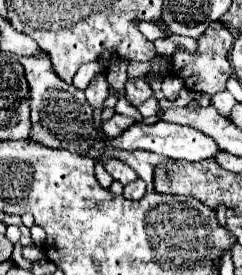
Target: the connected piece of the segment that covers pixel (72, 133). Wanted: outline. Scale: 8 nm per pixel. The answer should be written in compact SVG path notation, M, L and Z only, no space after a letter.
M48 56L46 60L20 60L20 64L24 66L26 80L30 86L30 108L32 108L30 140L48 148L58 148L80 156L88 156L88 150L94 148L100 136L92 116L92 108L90 104L86 104L84 92L58 78Z

